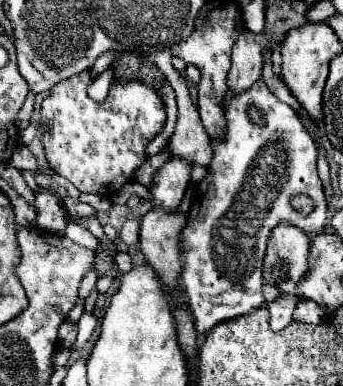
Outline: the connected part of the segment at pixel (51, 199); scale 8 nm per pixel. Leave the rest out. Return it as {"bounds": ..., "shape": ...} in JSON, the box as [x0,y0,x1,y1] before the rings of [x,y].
{"bounds":[35,189,68,236],"shape":[[[41,189],[35,195],[35,207],[37,207],[37,223],[43,231],[64,236],[68,224],[68,213],[63,211],[63,205],[59,203],[59,195],[47,189]]]}

